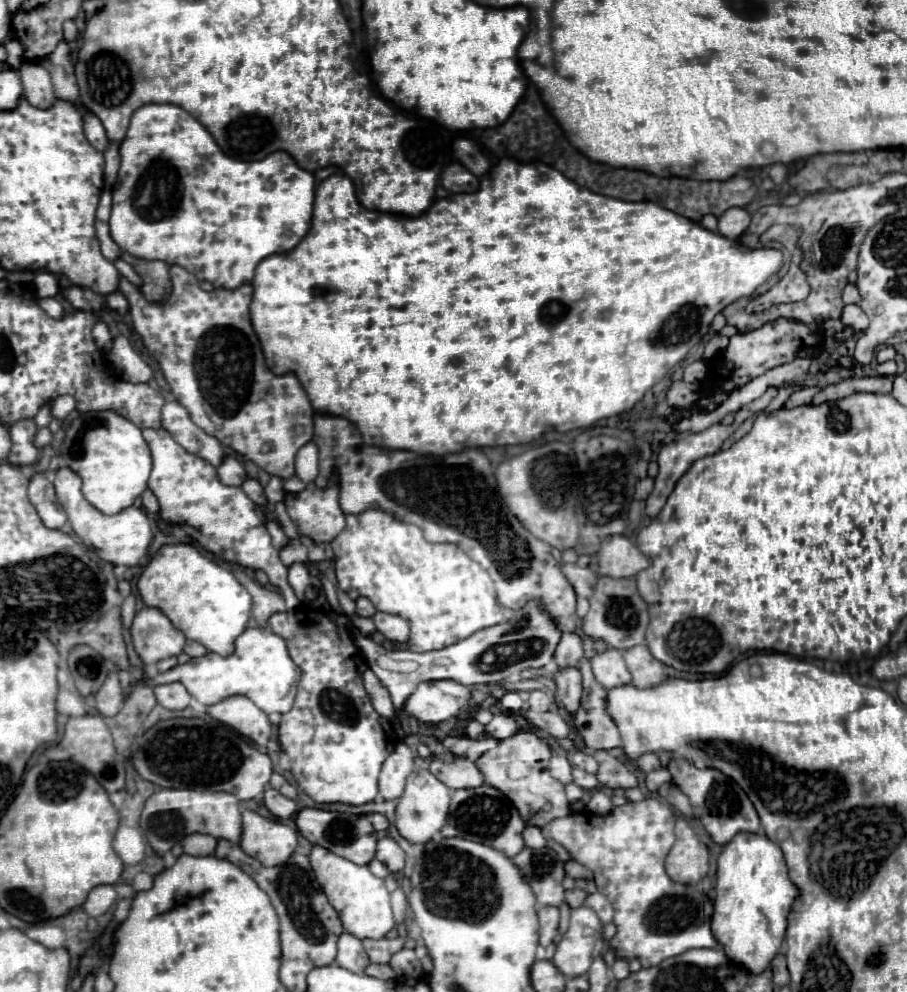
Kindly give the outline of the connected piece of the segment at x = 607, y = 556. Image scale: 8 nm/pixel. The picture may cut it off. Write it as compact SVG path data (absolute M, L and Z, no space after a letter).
M623 534L609 536L607 546L601 546L601 550L597 552L597 560L599 560L599 576L611 578L637 576L643 568L649 566L649 560Z

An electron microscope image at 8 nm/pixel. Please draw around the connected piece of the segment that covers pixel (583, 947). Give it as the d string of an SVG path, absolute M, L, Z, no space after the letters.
M579 906L571 910L569 930L563 934L553 956L553 964L567 976L587 974L593 962L595 942L603 934L603 924L597 918L595 910L589 906Z

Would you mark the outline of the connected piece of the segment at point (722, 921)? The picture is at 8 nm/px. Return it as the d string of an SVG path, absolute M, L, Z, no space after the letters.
M739 832L725 844L717 860L715 892L715 916L711 920L715 938L725 946L727 956L739 960L739 964L747 964L751 972L763 972L783 944L791 904L801 894L789 878L781 848L763 834Z

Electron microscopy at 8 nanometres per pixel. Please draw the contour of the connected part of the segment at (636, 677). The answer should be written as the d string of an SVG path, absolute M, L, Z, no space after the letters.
M645 644L625 650L623 656L633 676L631 684L635 684L637 688L651 688L665 678L665 664L653 658L651 650Z

